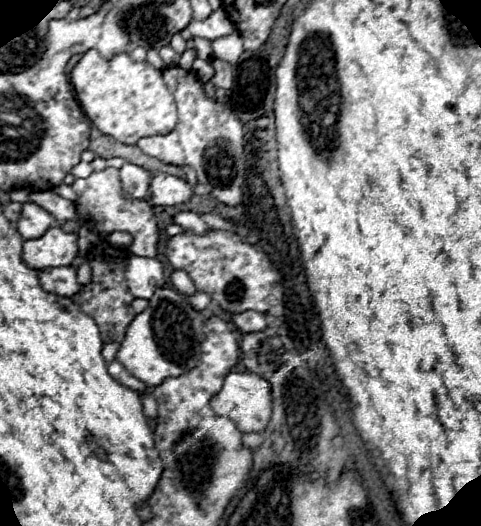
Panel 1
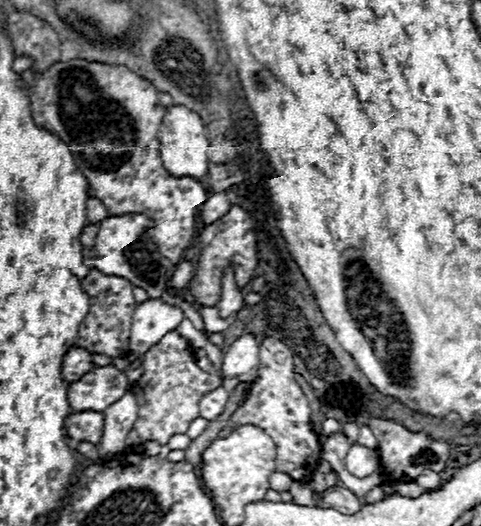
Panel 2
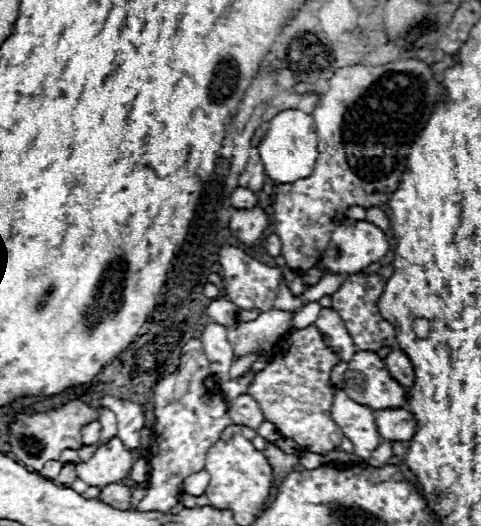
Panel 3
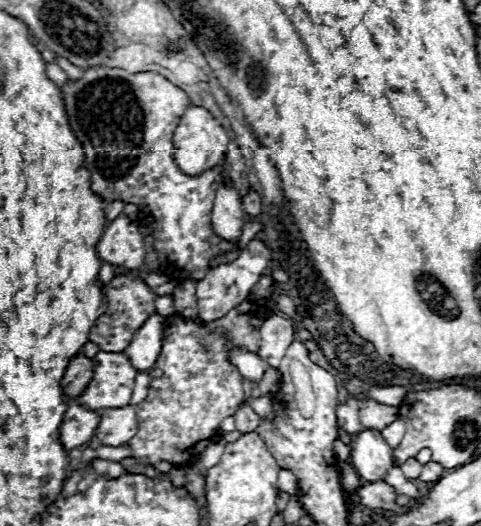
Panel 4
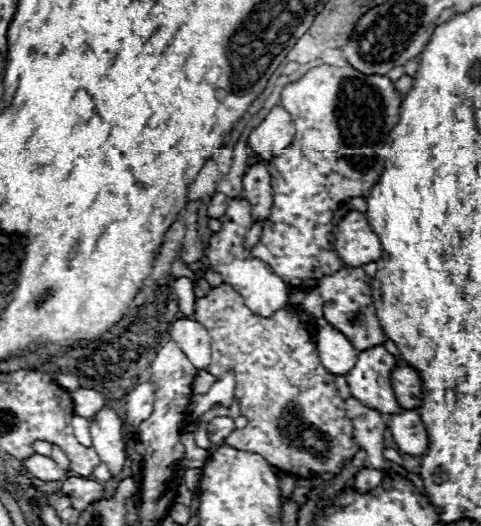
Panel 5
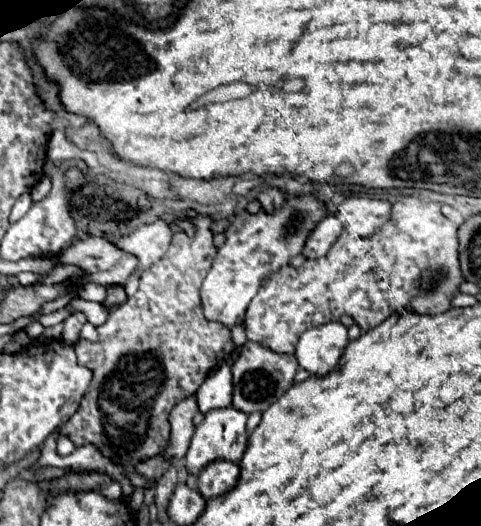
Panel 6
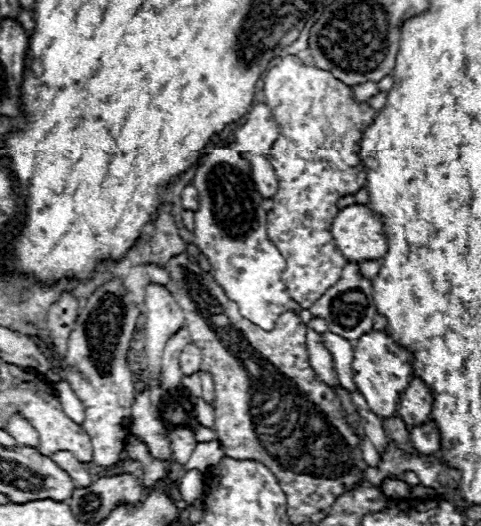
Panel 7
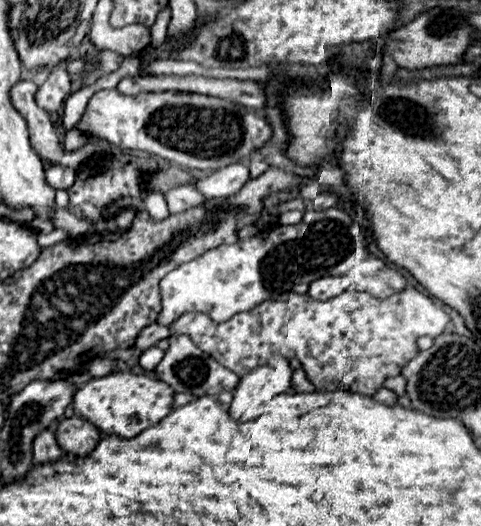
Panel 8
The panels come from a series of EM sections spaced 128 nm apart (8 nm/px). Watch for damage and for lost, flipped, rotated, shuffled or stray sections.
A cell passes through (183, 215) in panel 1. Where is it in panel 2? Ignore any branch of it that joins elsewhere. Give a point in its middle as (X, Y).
(232, 299)

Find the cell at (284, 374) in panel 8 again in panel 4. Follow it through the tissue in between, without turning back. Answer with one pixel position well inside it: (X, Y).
(121, 245)

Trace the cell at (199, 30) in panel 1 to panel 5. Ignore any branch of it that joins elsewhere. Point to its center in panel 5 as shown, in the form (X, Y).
(107, 427)

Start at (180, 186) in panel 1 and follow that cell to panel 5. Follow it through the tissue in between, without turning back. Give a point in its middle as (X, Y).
(190, 336)

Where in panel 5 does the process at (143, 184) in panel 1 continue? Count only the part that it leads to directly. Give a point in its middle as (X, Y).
(219, 427)

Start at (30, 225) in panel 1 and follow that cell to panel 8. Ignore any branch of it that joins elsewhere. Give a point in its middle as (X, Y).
(45, 449)

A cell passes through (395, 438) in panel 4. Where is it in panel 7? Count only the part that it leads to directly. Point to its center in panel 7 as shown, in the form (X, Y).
(71, 403)

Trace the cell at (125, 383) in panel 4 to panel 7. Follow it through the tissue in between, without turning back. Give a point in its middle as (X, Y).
(382, 370)

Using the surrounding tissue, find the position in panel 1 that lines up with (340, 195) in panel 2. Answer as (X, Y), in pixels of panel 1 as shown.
(368, 256)

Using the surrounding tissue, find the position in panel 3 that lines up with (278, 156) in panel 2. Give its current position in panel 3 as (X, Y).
(208, 159)

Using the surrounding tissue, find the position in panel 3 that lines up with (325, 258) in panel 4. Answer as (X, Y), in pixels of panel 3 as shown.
(155, 258)

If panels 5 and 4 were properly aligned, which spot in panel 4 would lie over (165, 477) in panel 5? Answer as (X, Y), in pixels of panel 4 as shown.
(315, 477)

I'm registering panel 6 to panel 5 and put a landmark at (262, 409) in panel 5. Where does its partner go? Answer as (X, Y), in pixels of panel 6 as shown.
(128, 358)

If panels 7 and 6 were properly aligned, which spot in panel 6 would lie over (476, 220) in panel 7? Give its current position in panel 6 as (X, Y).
(401, 440)

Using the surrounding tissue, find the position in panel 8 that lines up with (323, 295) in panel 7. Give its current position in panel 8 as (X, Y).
(199, 350)

